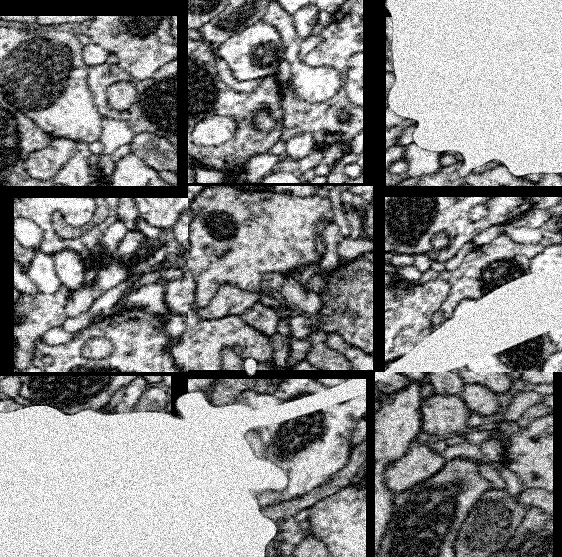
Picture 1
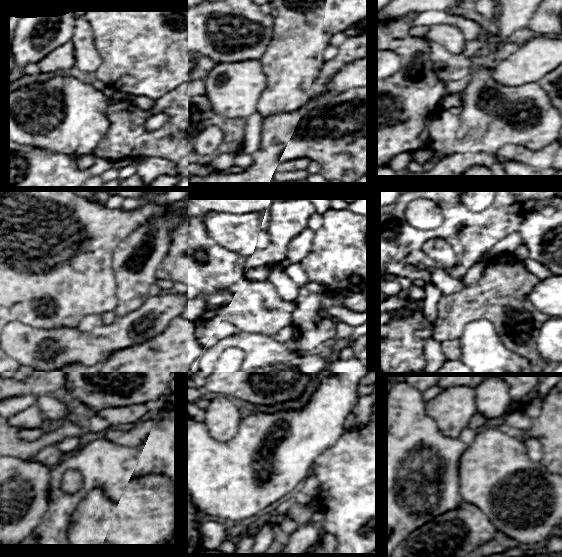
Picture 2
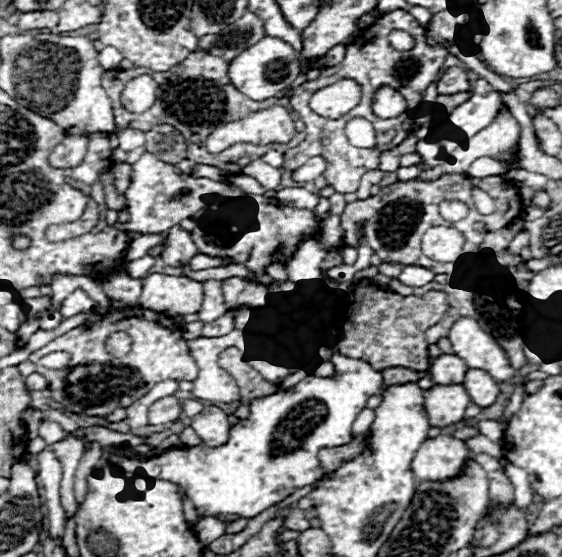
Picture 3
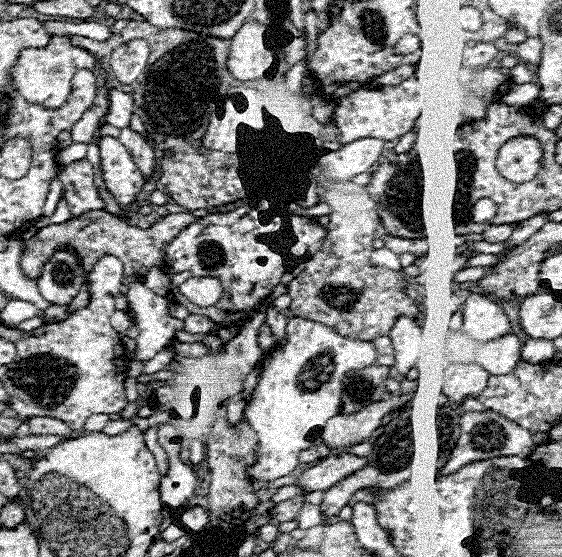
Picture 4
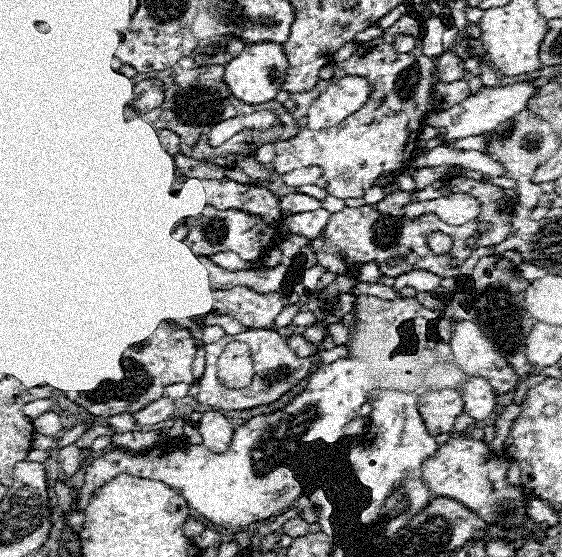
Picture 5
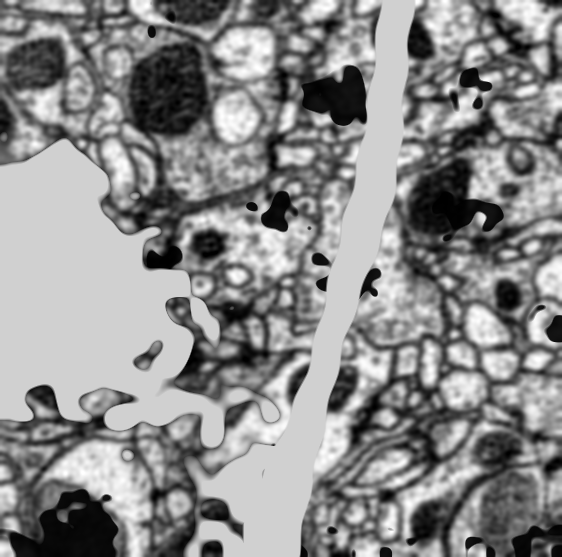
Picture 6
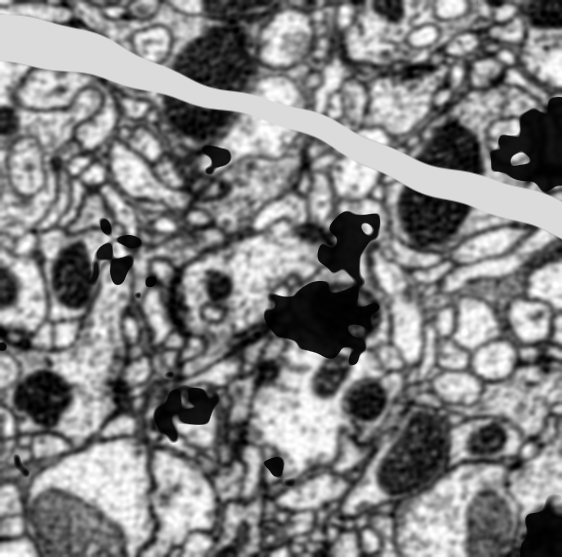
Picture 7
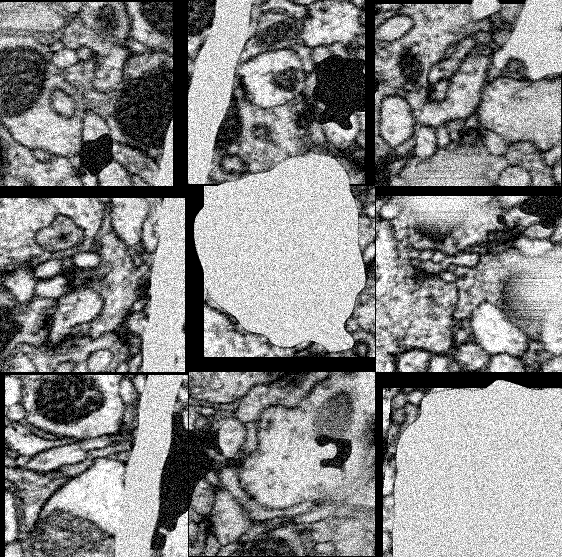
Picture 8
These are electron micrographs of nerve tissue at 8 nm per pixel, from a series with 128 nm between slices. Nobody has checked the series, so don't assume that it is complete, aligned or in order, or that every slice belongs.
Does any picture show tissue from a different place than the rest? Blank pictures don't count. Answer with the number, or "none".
none

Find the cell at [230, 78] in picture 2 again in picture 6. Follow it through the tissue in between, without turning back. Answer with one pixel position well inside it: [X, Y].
[247, 52]

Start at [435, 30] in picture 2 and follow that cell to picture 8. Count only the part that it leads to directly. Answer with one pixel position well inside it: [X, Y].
[465, 92]

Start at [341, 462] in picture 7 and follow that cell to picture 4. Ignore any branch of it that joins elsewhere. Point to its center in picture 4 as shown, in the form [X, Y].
[341, 431]

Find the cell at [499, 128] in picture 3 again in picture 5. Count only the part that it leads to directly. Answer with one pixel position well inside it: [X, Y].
[424, 177]

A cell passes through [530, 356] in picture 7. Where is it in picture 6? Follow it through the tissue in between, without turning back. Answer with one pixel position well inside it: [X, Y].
[534, 363]

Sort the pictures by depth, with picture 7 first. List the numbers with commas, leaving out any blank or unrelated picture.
7, 4, 6, 8, 1, 3, 5, 2

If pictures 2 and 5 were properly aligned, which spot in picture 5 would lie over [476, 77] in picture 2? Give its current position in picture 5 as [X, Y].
[468, 101]

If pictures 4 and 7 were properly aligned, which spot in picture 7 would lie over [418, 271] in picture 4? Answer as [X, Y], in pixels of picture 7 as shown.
[425, 285]

